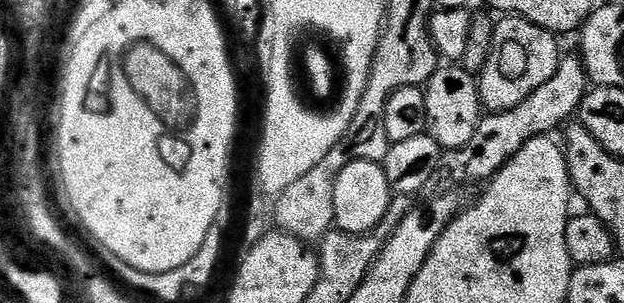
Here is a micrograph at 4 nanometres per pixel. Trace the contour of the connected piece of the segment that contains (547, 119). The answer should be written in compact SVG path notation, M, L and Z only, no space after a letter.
M566 53L555 76L551 76L551 80L543 84L543 88L535 88L535 92L531 92L531 96L527 96L527 100L523 100L523 104L515 108L486 113L477 126L475 136L471 136L471 140L467 140L463 148L444 151L439 160L440 177L449 178L453 186L469 186L472 182L488 183L494 174L499 173L513 159L515 152L519 152L519 148L527 144L527 140L557 132L553 130L560 131L570 121L568 118L580 111L581 102L590 89L585 63L576 53Z

